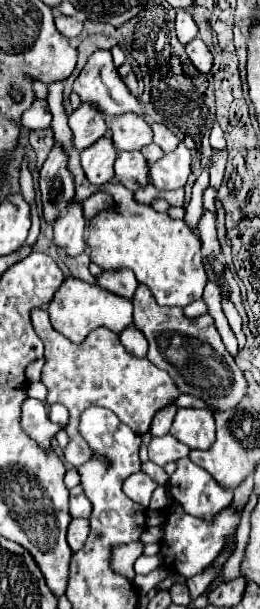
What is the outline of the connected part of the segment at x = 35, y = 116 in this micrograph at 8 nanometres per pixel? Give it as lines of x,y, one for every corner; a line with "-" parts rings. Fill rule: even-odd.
35,98
31,108
23,112
21,116
21,124
29,130
43,130
51,126
51,112
49,112
49,104
47,100

